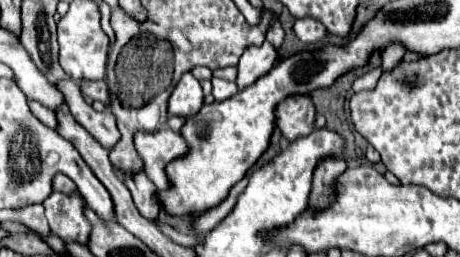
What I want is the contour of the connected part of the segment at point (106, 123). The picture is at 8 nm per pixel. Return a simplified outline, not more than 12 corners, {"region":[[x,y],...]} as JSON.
{"region":[[60,81],[74,119],[106,149],[118,129],[110,111],[94,111],[74,81]]}

